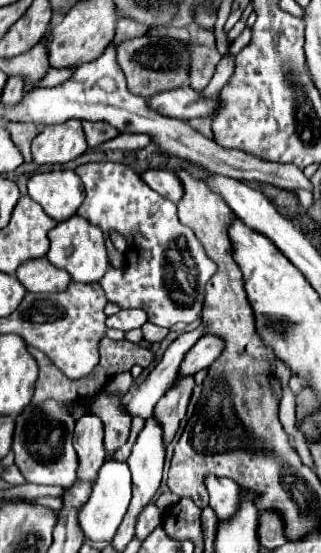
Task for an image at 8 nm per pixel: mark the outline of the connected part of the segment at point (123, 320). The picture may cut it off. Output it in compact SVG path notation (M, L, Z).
M124 309L124 311L118 311L116 315L108 317L106 325L112 327L112 329L132 331L132 329L142 327L146 321L148 321L148 317L144 315L144 311L140 311L140 309Z

